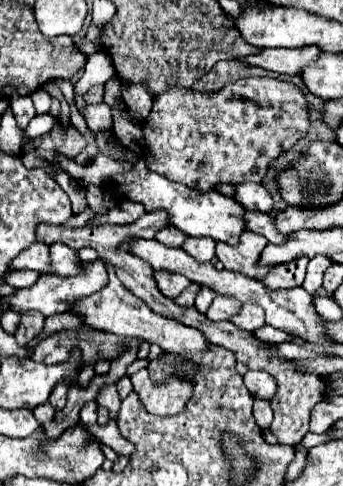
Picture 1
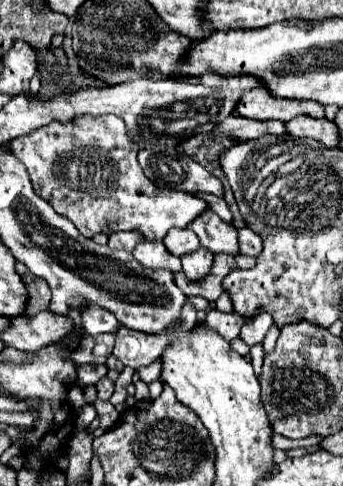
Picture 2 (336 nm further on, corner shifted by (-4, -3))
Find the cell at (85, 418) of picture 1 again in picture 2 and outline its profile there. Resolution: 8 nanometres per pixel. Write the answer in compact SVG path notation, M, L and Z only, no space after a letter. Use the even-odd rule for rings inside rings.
M103 377L99 383L97 383L97 397L103 399L103 401L109 401L109 397L113 395L115 391L115 383L109 379L109 377Z

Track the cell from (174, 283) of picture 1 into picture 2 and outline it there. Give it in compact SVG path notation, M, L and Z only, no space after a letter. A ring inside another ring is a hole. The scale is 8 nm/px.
M143 239L135 249L133 249L133 257L137 261L141 261L141 265L149 265L149 269L157 269L157 267L163 267L163 269L169 269L171 273L177 273L181 271L181 259L173 257L163 241L149 241L149 239Z

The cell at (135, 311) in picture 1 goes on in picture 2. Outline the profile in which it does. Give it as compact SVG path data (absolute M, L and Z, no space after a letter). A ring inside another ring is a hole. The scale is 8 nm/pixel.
M41 311L35 315L19 315L11 319L9 329L1 333L1 341L7 347L19 351L37 351L57 343L65 333L69 333L71 325L67 317L57 317L49 311Z

